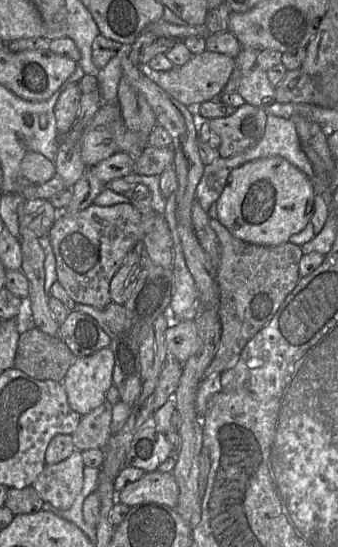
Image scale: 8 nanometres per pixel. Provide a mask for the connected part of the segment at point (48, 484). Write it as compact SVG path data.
M75 450L60 463L46 464L32 486L45 503L60 510L69 509L84 484L82 451Z

